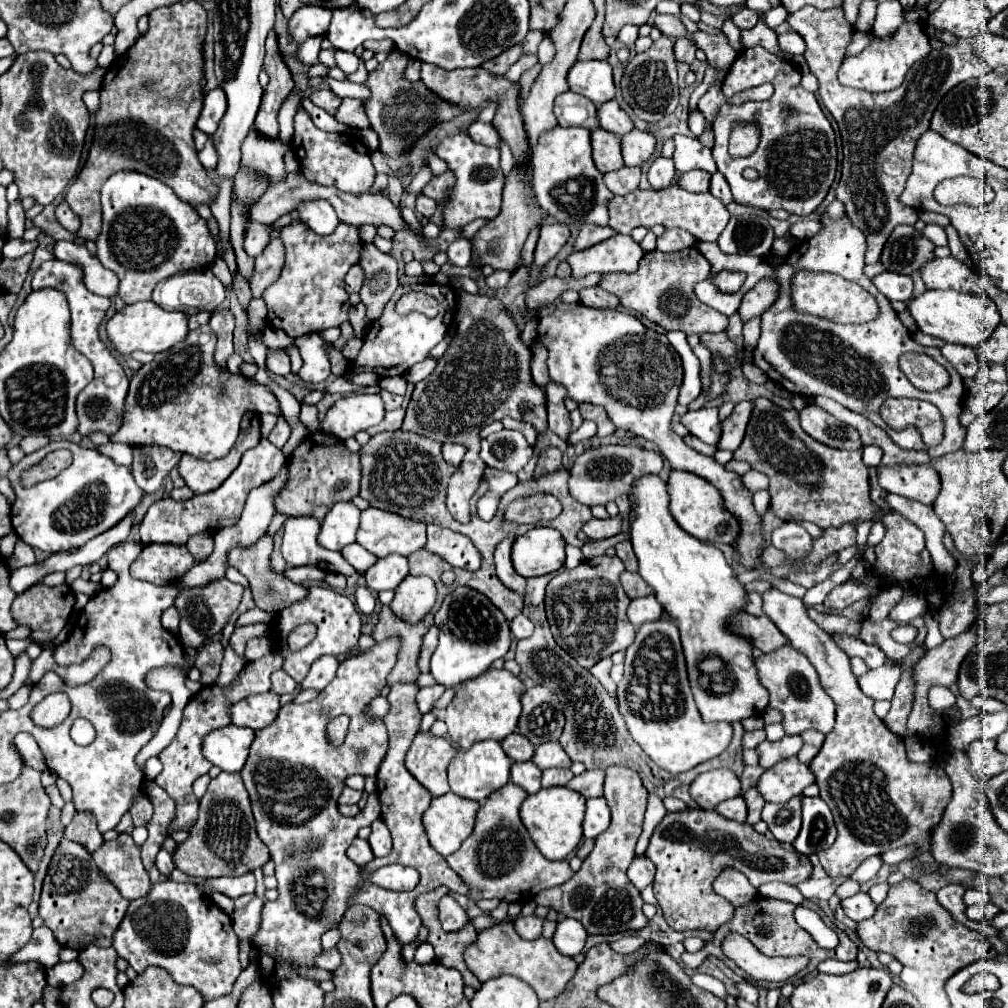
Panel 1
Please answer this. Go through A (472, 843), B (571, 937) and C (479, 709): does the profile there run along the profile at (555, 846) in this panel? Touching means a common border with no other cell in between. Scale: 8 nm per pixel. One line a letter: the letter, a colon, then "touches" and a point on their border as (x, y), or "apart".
A: touches (530, 835)
B: apart
C: apart

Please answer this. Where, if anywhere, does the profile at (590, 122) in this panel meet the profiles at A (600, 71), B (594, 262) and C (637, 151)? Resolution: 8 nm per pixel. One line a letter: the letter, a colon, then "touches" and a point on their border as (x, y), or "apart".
A: touches (584, 96)
B: apart
C: apart

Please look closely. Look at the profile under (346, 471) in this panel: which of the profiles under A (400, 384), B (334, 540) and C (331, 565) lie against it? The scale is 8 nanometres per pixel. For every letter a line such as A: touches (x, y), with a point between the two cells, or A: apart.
A: apart
B: touches (332, 505)
C: touches (306, 516)

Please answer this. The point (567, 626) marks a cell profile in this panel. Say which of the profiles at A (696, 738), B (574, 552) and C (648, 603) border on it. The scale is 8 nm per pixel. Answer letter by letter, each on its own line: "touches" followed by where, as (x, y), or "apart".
A: touches (632, 641)
B: touches (576, 565)
C: touches (628, 617)

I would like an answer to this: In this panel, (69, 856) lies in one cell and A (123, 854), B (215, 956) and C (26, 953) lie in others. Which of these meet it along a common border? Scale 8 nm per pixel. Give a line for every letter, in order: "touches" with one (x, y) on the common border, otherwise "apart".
A: touches (108, 879)
B: touches (118, 923)
C: touches (53, 934)

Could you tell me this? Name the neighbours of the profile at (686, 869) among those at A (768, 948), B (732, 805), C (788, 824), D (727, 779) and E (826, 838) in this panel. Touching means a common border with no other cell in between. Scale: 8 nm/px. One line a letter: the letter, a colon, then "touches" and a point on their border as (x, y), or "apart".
A: touches (728, 921)
B: touches (727, 818)
C: touches (783, 841)
D: touches (703, 808)
E: touches (797, 850)

